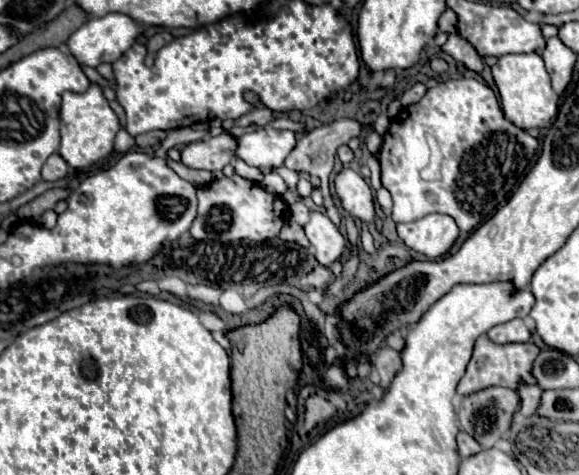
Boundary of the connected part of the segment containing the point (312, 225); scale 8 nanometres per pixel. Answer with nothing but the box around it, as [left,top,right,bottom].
[303,210,347,266]

